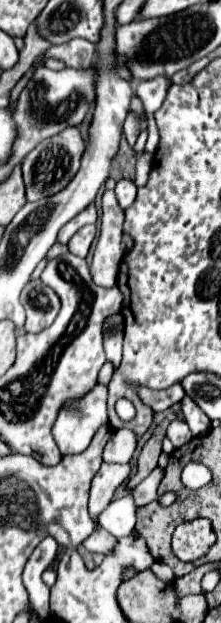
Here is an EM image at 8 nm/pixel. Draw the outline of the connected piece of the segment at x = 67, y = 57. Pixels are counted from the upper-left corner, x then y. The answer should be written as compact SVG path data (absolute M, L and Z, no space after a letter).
M74 38L70 42L66 42L66 44L50 46L44 52L42 66L44 66L44 62L48 58L56 58L56 60L64 62L68 68L90 68L92 62L94 62L94 56L96 56L96 46L92 42Z

